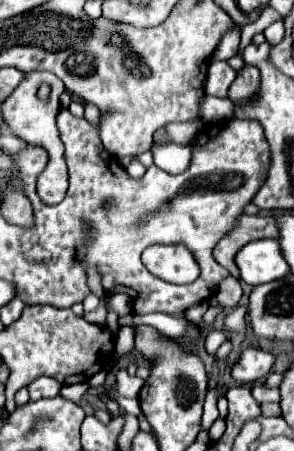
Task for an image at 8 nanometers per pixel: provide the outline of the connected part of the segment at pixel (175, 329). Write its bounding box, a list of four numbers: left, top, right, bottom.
[118,313,188,339]

